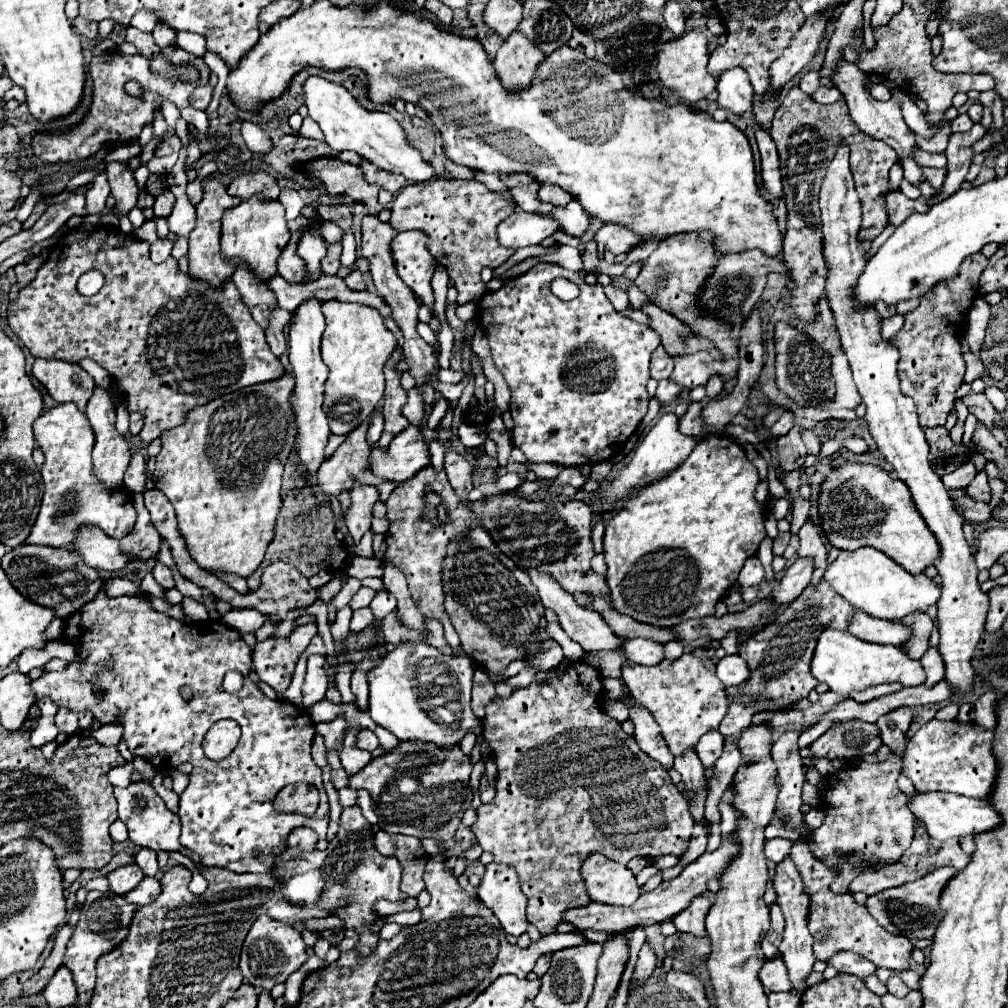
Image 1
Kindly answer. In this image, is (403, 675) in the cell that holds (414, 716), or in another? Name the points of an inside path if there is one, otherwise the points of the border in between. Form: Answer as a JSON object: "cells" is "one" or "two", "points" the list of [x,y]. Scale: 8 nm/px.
{"cells":"one","points":[[399,696]]}

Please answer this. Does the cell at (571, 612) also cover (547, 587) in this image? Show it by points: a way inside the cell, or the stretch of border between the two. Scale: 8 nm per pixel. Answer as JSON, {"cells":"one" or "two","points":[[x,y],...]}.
{"cells":"one","points":[[561,598]]}

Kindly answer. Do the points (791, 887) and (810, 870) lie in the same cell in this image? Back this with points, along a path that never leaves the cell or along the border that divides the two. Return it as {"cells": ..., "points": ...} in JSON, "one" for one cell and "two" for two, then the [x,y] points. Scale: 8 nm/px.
{"cells":"two","points":[[789,857],[795,863],[799,874],[802,876],[804,891],[808,896],[808,931],[811,933],[812,939],[814,939],[812,949],[816,959]]}

